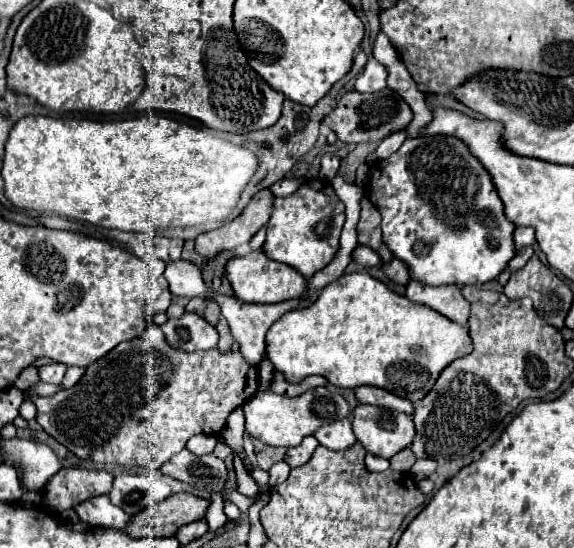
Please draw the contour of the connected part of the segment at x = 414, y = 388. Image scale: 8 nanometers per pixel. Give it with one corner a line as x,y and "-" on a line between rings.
369,273
341,275
337,281
325,285
309,307
281,315
267,333
267,359
289,383
299,383
307,375
323,375
337,387
357,389
361,385
373,385
413,403
421,401
431,391
439,373
453,359
465,357
471,351
473,343
467,327
449,321
425,305
417,305
407,297
397,295

